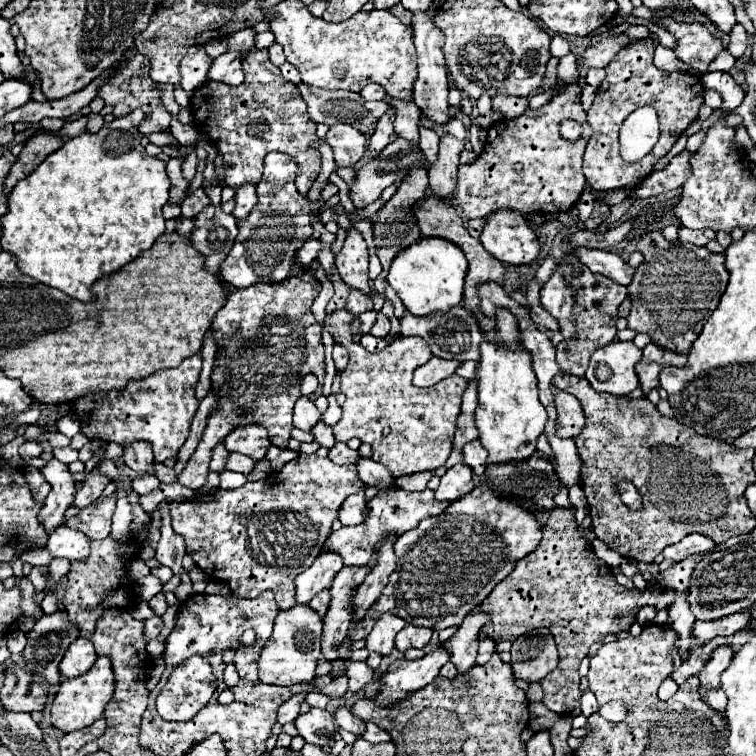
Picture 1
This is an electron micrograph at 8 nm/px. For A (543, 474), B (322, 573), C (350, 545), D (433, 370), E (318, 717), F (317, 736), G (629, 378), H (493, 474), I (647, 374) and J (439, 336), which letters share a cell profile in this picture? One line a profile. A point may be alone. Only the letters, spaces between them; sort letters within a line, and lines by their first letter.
A H
B
C
D
E F
G
I
J

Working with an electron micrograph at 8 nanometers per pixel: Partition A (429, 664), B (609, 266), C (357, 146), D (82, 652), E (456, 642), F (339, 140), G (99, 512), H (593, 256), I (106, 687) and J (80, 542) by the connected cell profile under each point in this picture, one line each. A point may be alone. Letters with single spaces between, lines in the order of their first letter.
A
B H
C F
D
E
G
I
J

